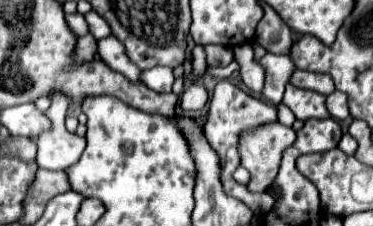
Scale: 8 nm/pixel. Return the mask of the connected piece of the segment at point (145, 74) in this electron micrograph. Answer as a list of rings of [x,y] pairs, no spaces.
[[[152,67],[148,71],[142,71],[140,81],[152,91],[164,93],[164,91],[172,91],[174,73],[172,73],[172,67]]]

